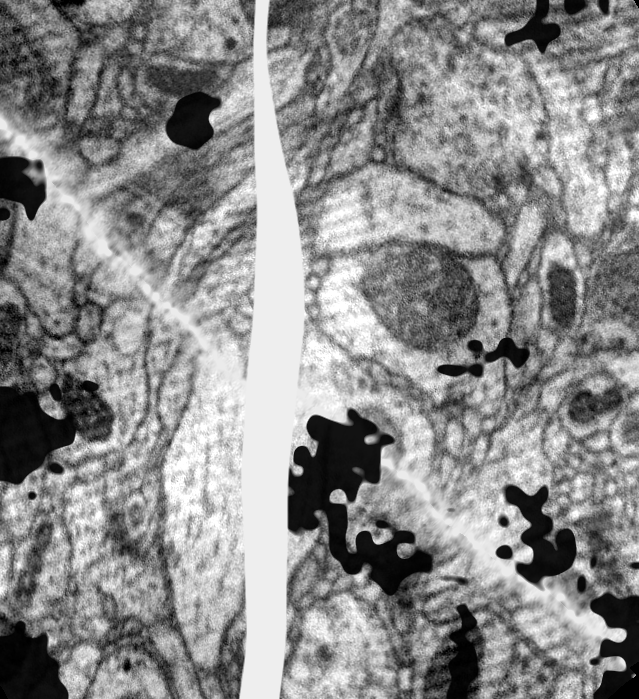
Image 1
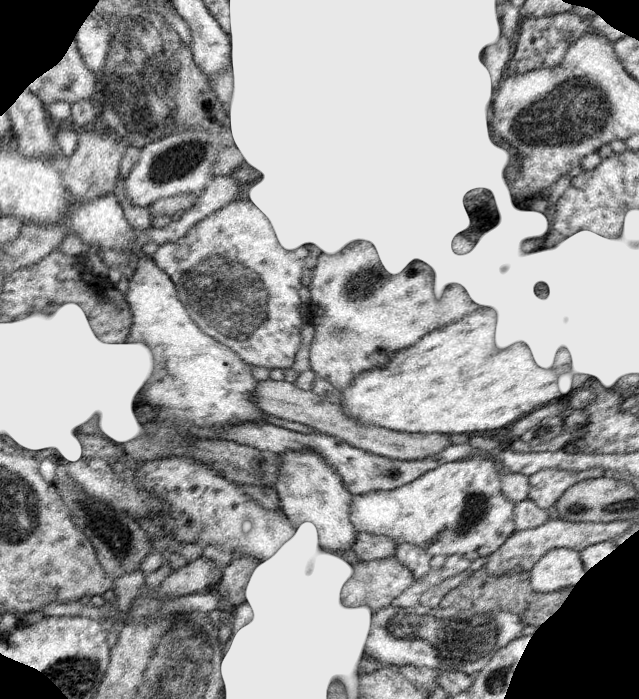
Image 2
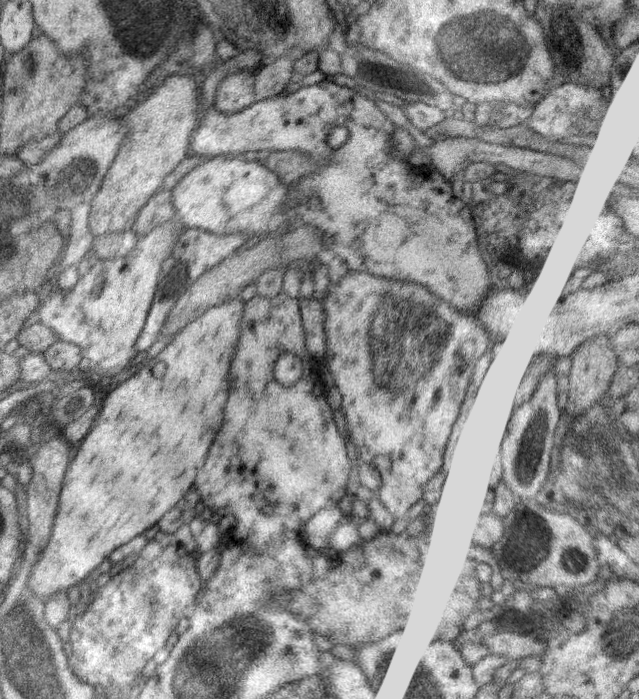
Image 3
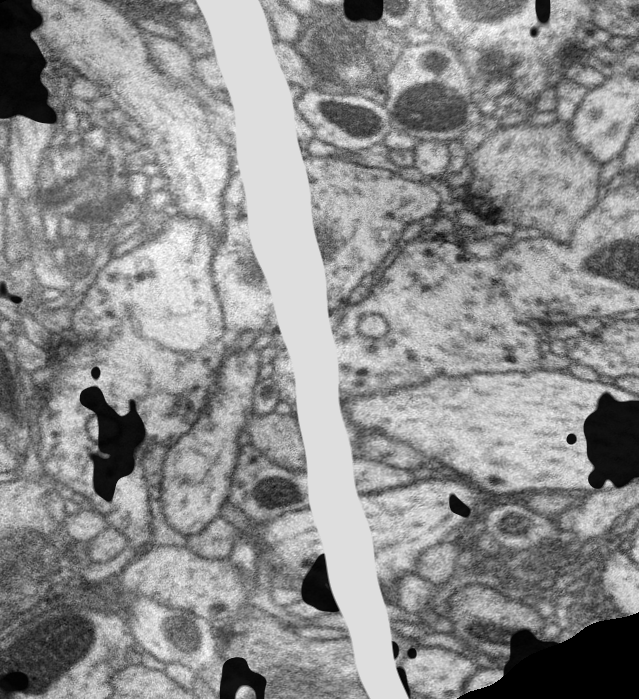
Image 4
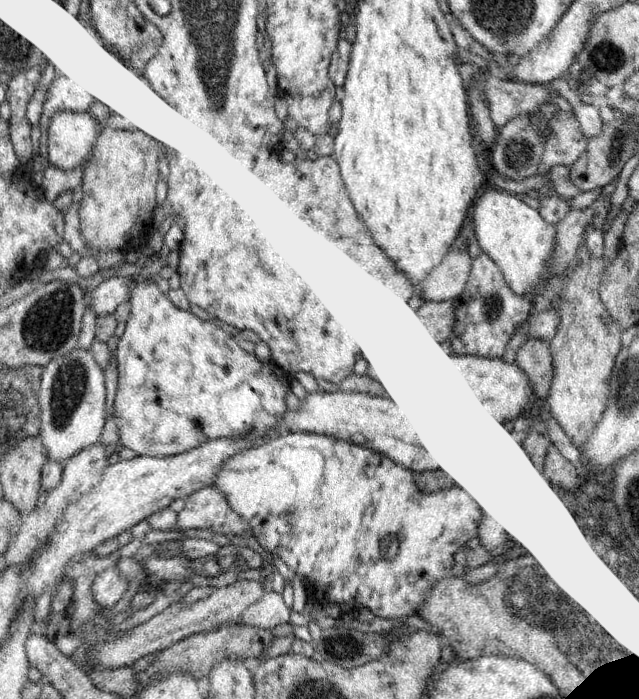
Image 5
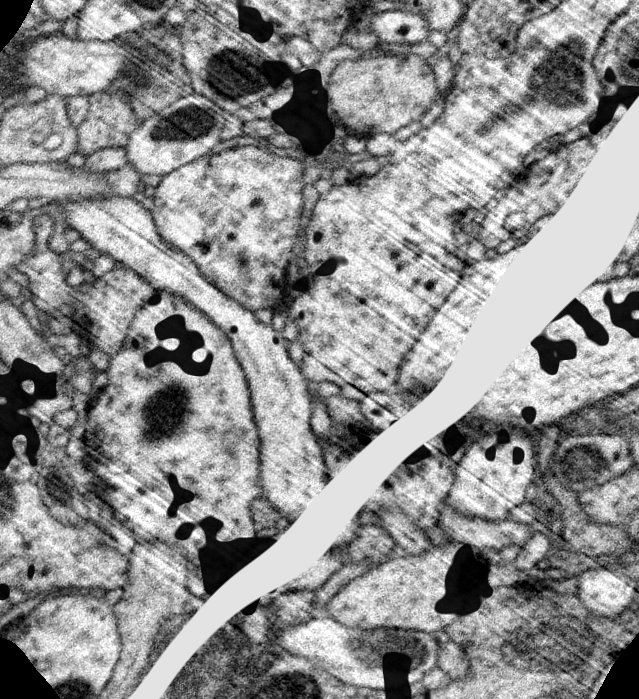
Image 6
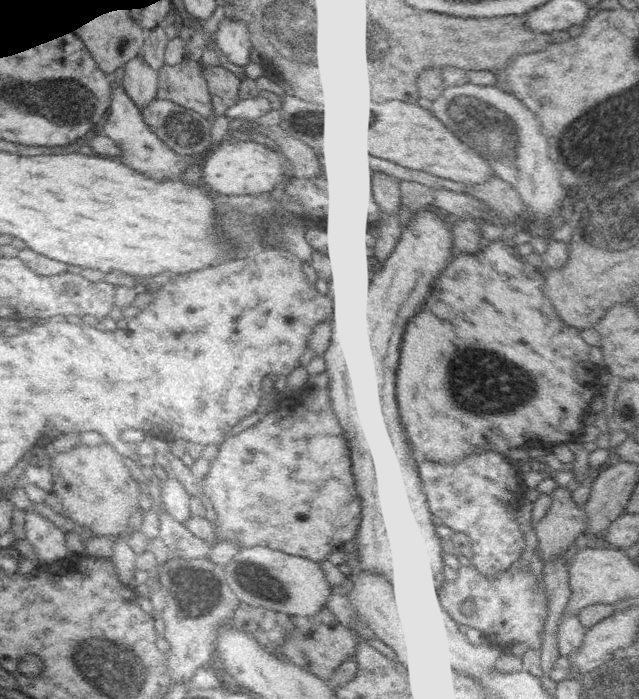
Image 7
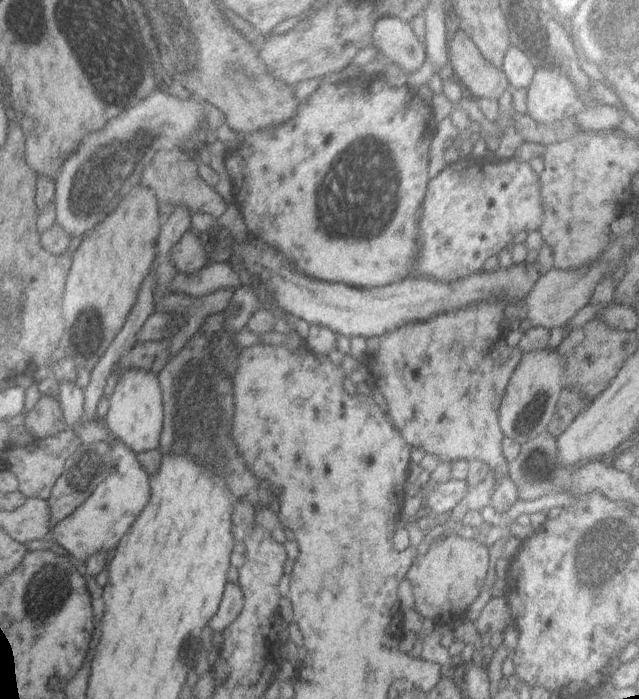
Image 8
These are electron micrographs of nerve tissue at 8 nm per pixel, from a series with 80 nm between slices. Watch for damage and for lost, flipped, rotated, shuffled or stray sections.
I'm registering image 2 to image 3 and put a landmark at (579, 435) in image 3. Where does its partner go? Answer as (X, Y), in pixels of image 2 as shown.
(139, 115)

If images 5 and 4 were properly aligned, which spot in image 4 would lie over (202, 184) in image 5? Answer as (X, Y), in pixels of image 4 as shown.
(524, 271)

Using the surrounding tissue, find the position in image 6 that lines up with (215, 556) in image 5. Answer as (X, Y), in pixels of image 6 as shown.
(77, 323)

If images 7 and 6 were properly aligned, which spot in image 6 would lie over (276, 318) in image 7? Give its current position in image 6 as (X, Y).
(343, 330)

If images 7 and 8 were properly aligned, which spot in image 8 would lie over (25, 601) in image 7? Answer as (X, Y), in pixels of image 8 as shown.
(546, 631)

